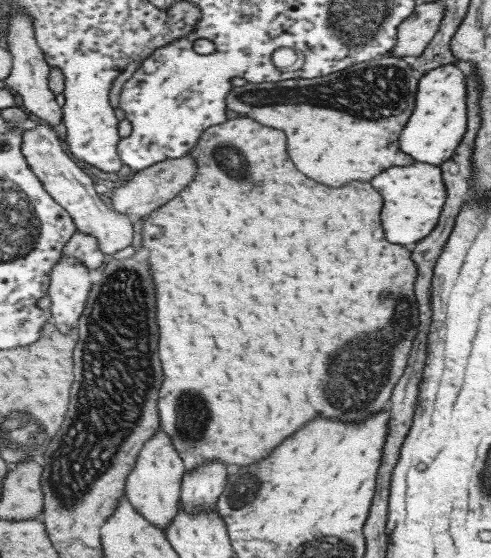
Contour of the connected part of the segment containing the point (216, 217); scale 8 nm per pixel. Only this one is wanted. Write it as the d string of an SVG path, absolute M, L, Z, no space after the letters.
M245 116L225 120L215 127L207 127L195 145L197 147L188 153L199 167L197 173L179 195L174 195L173 199L146 215L140 233L141 245L147 249L147 263L151 263L151 279L155 283L159 359L163 375L167 377L161 383L157 399L161 431L168 438L171 437L172 446L179 454L185 472L215 459L225 465L239 467L255 463L265 457L265 453L271 451L277 443L281 443L281 439L297 431L299 425L307 423L313 417L329 417L355 423L379 409L384 410L393 386L405 370L418 325L418 305L413 289L416 265L410 258L410 248L385 241L379 221L381 197L369 183L359 181L349 183L347 187L325 187L307 179L289 161L285 153L285 135Z

